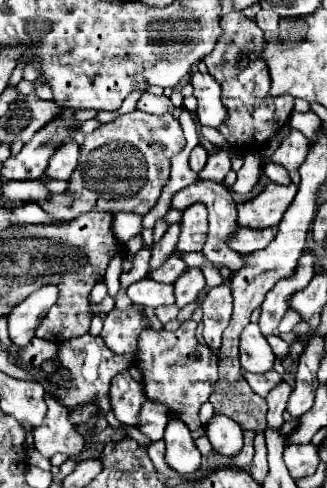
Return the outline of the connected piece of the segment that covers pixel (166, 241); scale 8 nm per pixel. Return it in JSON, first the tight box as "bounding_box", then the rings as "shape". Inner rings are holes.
{"bounding_box":[149,223,179,267],"shape":[[[171,223],[165,231],[165,235],[161,237],[161,241],[155,243],[153,247],[153,255],[151,255],[151,261],[149,261],[149,267],[159,267],[177,247],[177,239],[179,239],[179,223]]]}

